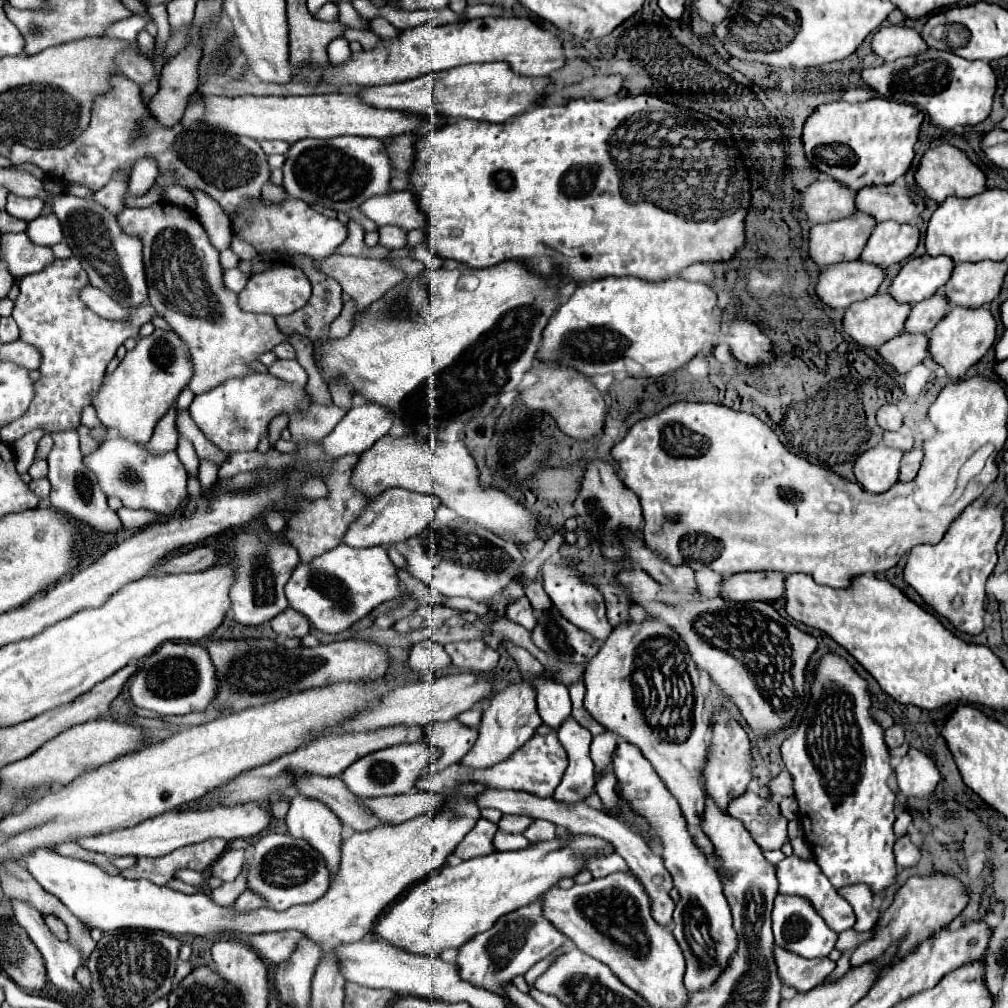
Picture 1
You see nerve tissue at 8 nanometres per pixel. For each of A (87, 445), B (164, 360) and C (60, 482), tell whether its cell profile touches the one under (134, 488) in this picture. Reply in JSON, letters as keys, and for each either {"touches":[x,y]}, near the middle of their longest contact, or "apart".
{"A":{"touches":[93,451]},"B":{"touches":[129,439]},"C":{"touches":[96,476]}}

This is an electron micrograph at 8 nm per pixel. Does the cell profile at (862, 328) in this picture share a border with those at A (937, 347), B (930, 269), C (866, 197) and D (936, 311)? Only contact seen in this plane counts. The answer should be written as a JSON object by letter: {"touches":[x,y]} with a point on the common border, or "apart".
{"A":"apart","B":{"touches":[898,301]},"C":"apart","D":{"touches":[907,317]}}

